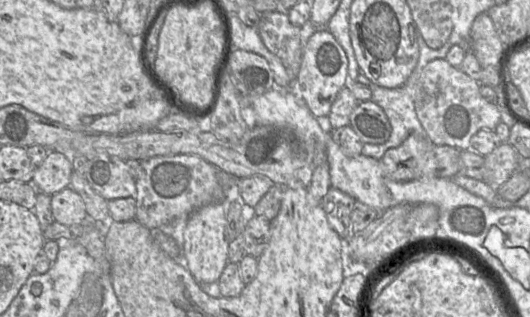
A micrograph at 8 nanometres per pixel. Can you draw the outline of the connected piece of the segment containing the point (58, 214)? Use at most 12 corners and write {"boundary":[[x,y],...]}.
{"boundary":[[71,188],[51,195],[54,221],[79,225],[89,219]]}

